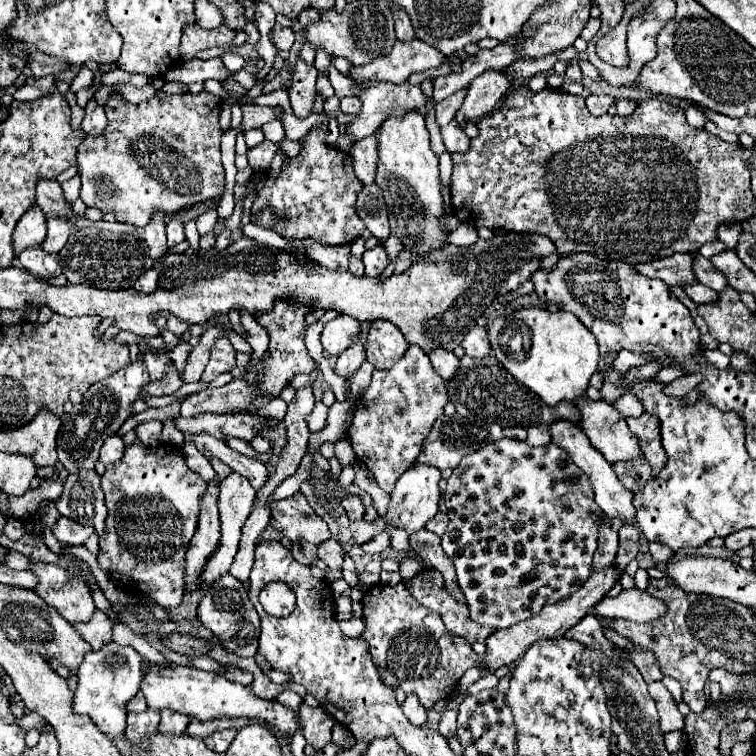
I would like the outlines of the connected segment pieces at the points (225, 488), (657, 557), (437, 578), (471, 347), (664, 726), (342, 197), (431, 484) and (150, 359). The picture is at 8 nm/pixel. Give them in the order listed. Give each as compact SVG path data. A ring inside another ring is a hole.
M231 471L231 475L227 475L221 483L219 483L221 491L219 491L219 515L221 515L221 545L217 549L217 553L213 553L213 561L209 561L209 569L205 569L205 583L213 583L217 577L221 577L223 573L229 571L229 565L233 563L233 557L237 553L237 545L239 545L239 537L241 537L241 527L245 523L245 519L249 517L249 511L253 507L255 501L255 491L249 483L247 477Z
M649 543L649 553L651 553L655 563L663 563L663 561L673 557L673 551L663 543Z
M425 569L417 573L411 581L407 581L407 589L413 593L413 597L419 603L437 611L443 617L443 623L449 633L465 637L467 643L475 643L475 641L485 643L485 639L493 633L493 629L469 621L467 605L459 603L457 599L451 597L451 593L447 593L441 573L433 569Z
M479 325L471 327L469 333L465 335L461 347L465 349L465 353L467 353L469 357L485 357L485 355L489 353L489 349L491 349L485 327L479 327Z
M653 683L649 685L649 693L657 703L657 711L659 711L659 725L663 733L671 733L671 731L681 731L683 729L683 715L677 709L677 701L671 697L671 693L665 689L665 685Z
M321 123L303 137L303 149L297 157L289 159L289 165L281 169L279 179L267 179L259 197L253 203L253 211L269 203L277 215L285 215L285 227L279 233L287 239L305 239L313 237L327 241L327 245L347 245L357 239L365 225L355 211L357 193L363 189L363 183L355 177L351 157L339 149L325 145L327 123Z
M415 463L411 465L395 483L395 489L391 493L391 503L389 503L389 511L385 515L387 523L405 529L407 533L415 533L417 529L425 527L427 521L439 511L439 479L441 479L441 471L433 465L427 463Z
M155 349L153 352L144 354L142 361L149 371L151 379L161 379L165 373L169 357L163 353L163 349Z

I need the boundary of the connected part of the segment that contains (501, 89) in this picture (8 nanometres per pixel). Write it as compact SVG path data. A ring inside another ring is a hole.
M485 71L483 75L475 77L467 89L461 109L455 115L459 125L463 127L467 119L477 121L487 115L511 85L513 77L507 71Z

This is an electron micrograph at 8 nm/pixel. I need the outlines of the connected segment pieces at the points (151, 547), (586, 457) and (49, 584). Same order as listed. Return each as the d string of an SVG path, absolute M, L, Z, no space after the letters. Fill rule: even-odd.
M135 439L127 445L125 455L107 467L101 477L101 487L109 515L107 529L99 539L99 567L113 581L149 593L161 607L179 605L185 593L185 553L197 531L207 483L187 467L181 449L175 445L145 447Z
M555 421L553 425L549 425L551 431L551 439L557 447L561 447L563 451L569 453L571 461L589 477L589 483L593 487L595 493L595 503L599 505L599 509L609 517L619 517L623 523L633 523L635 521L635 507L633 507L633 493L629 493L629 489L625 489L619 481L617 475L611 469L611 463L605 461L605 457L589 443L589 439L585 437L583 429L577 427L571 421Z
M35 563L31 571L37 577L37 587L33 589L47 605L55 607L69 623L89 621L95 611L91 591L81 577L69 575L63 567L49 567L49 563Z

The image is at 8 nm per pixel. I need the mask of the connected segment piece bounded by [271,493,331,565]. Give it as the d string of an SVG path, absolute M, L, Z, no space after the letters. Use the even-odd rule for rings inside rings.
M295 493L289 499L271 503L271 525L293 543L293 557L303 565L315 563L317 545L331 537L327 523L317 517L305 495Z

